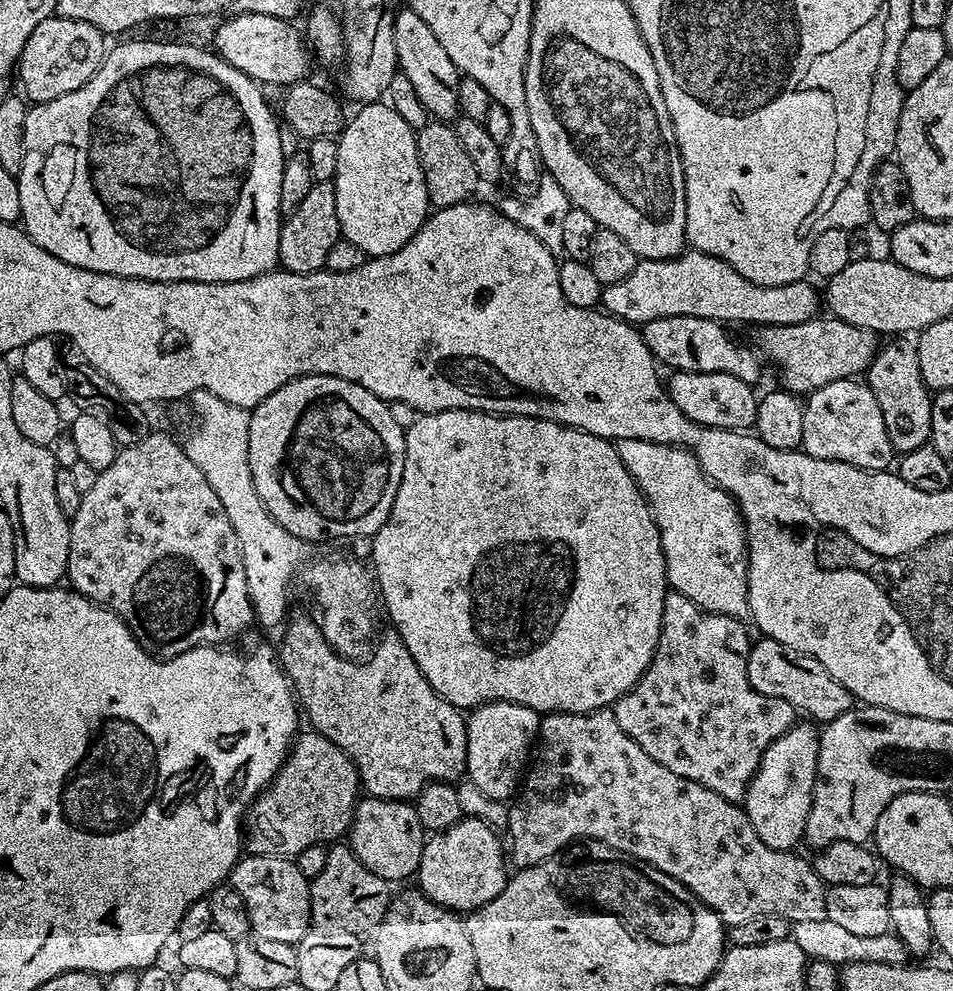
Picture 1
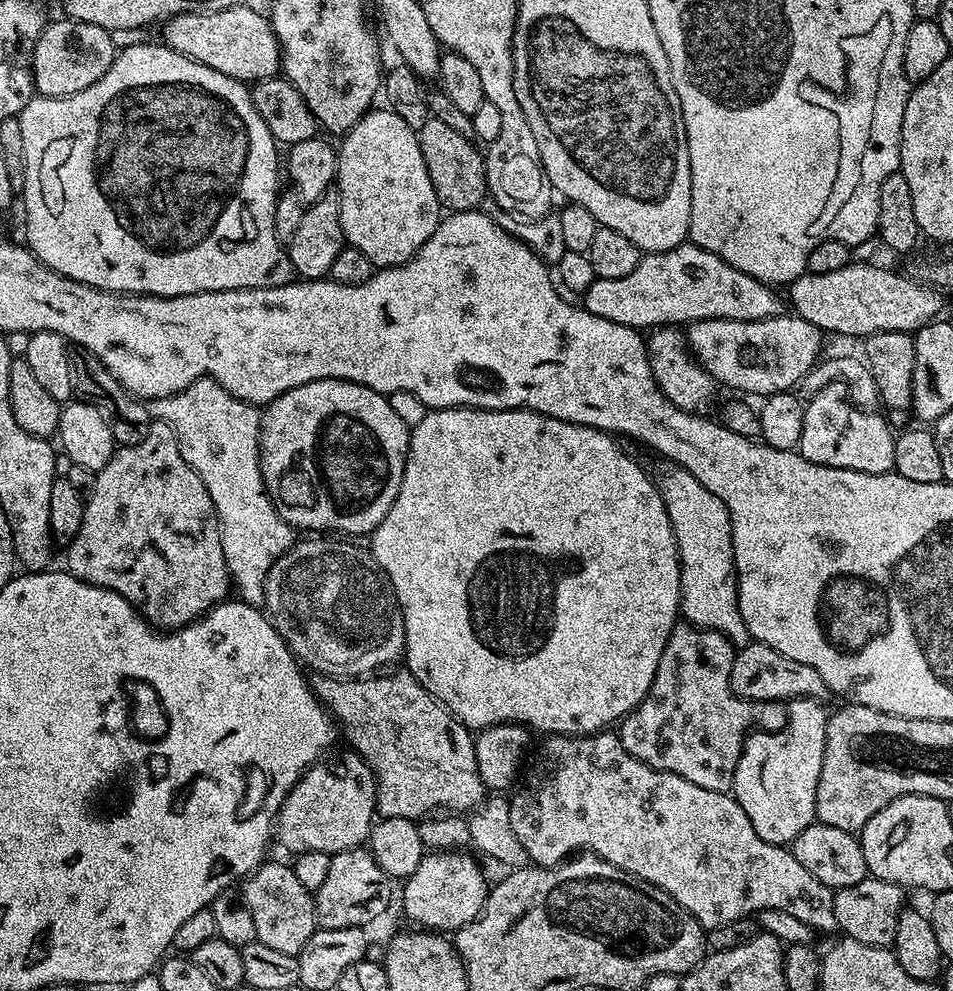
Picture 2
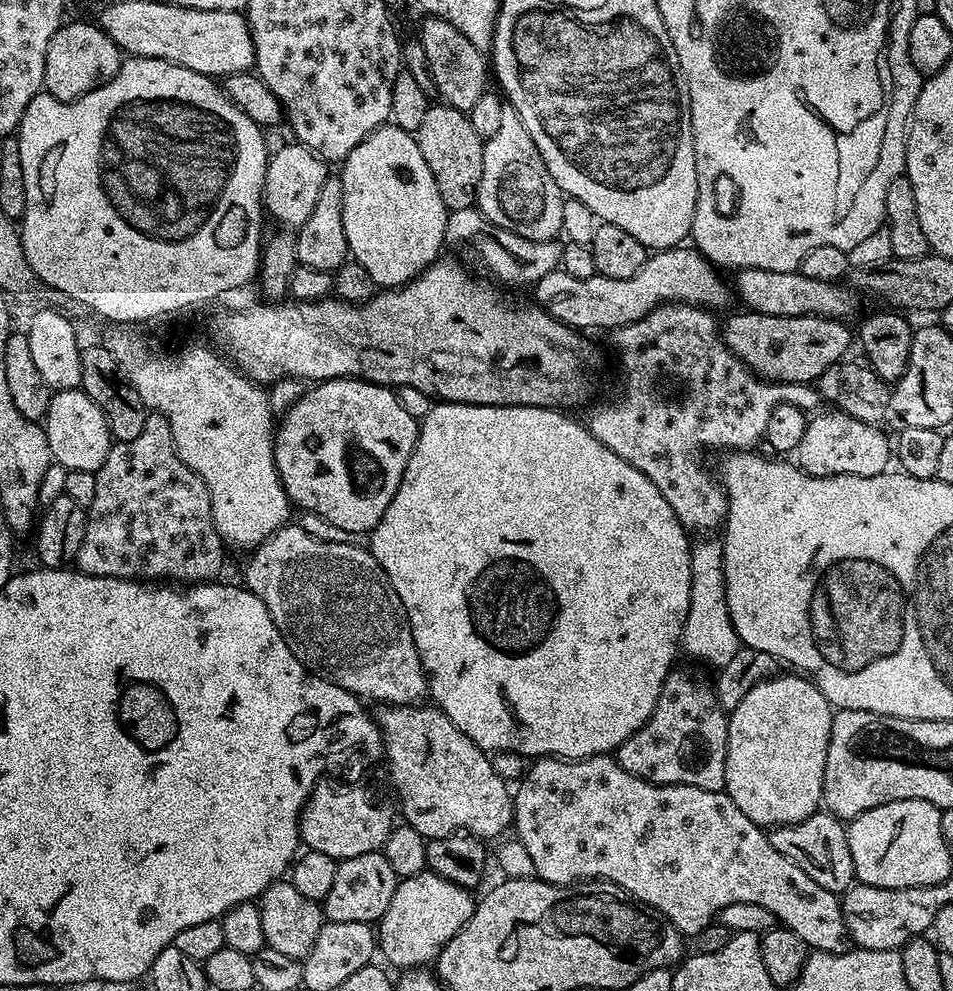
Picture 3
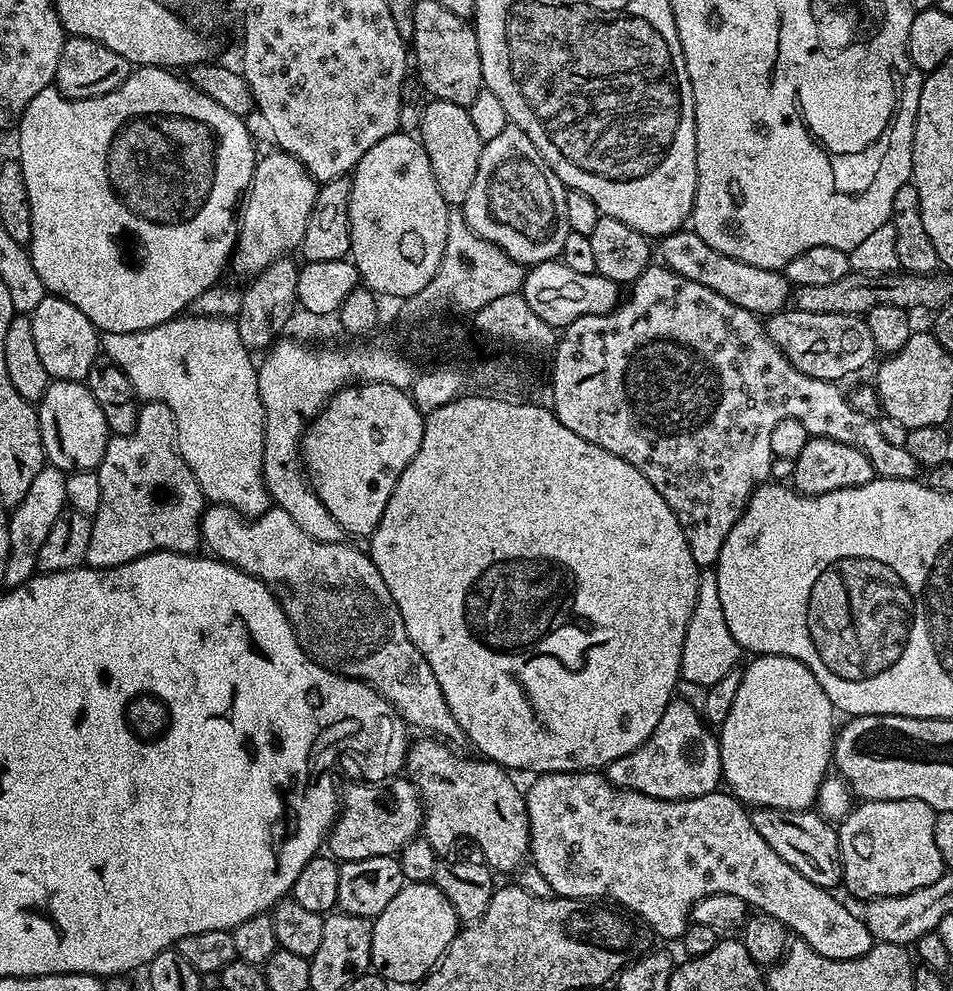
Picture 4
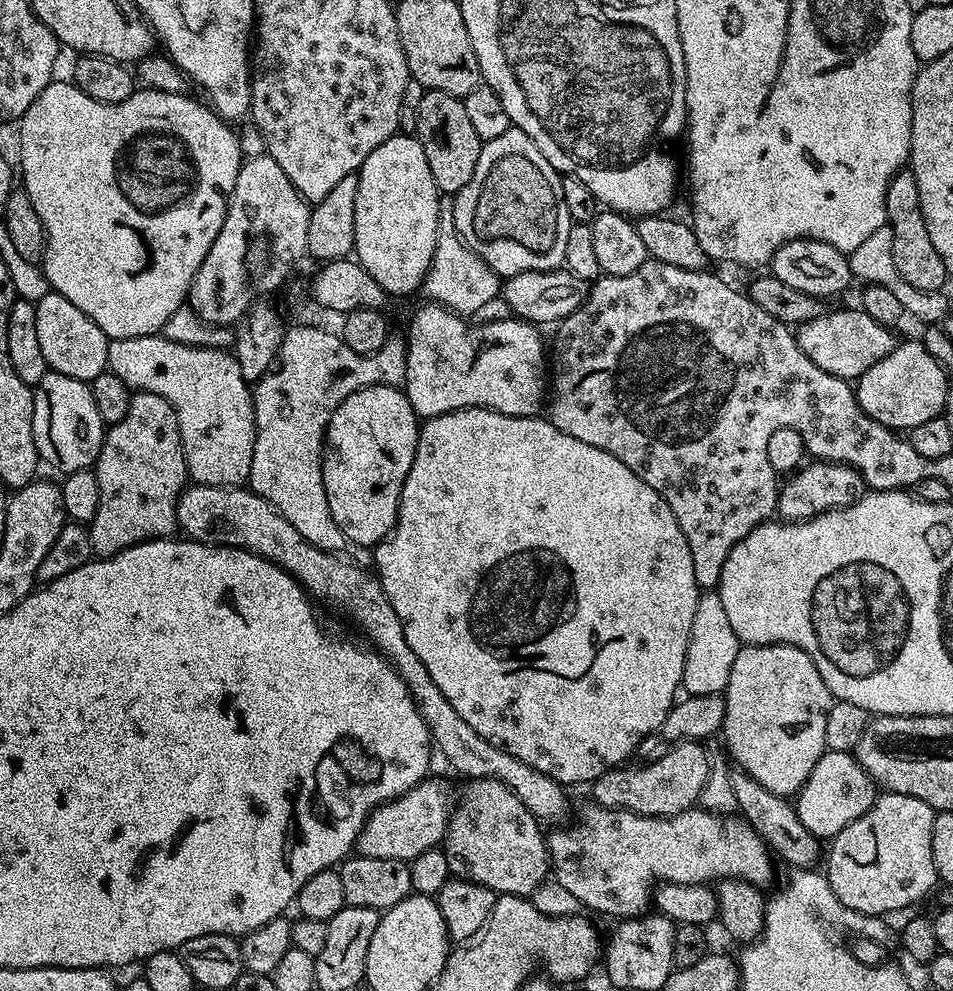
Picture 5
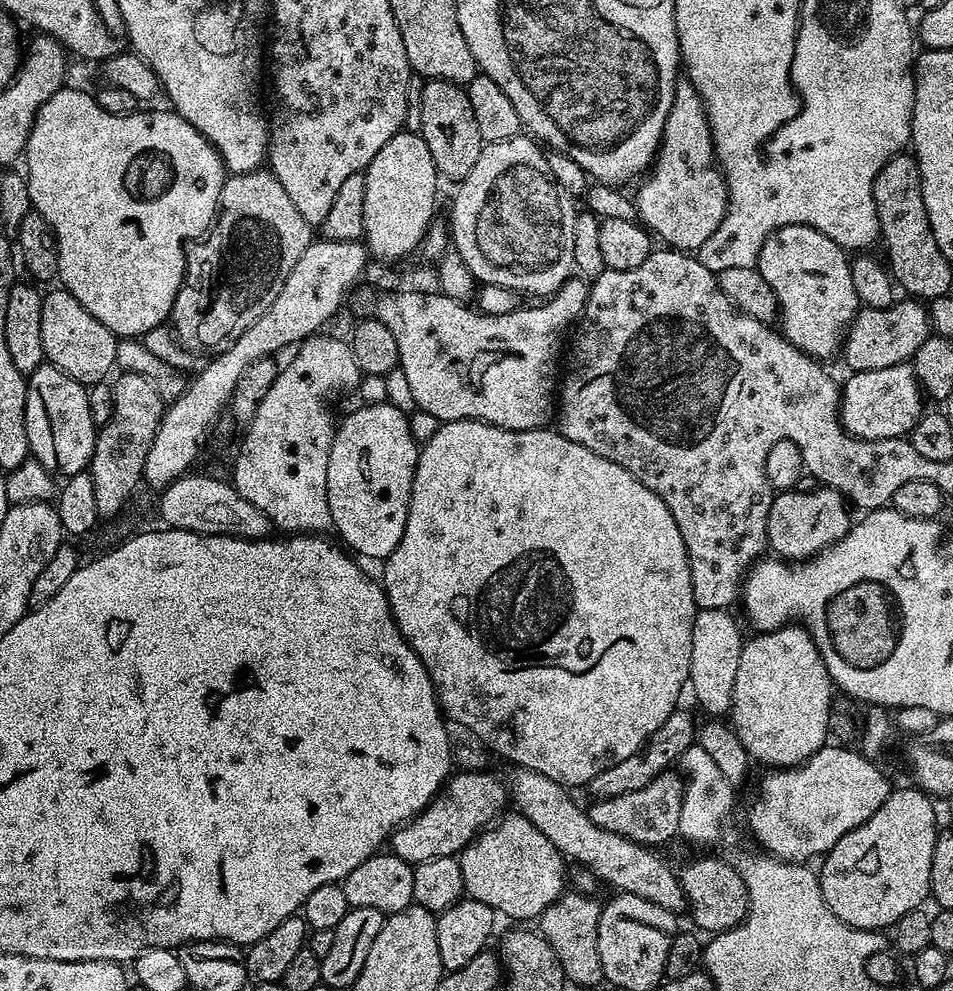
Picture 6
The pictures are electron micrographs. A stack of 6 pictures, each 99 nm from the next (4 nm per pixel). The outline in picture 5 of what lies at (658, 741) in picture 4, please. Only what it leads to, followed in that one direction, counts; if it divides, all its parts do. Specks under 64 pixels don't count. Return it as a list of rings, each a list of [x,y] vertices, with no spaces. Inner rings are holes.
[[[681,740],[667,750],[661,751],[656,760],[636,762],[633,768],[621,766],[612,768],[592,781],[591,799],[601,808],[622,808],[625,812],[643,816],[673,816],[682,814],[687,808],[697,807],[708,777],[710,753],[703,743],[695,740]]]

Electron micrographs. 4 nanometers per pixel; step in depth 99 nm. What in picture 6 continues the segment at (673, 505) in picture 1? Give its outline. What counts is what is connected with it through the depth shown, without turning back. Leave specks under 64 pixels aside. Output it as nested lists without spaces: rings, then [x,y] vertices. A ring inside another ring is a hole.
[[[701,608],[694,618],[694,630],[690,634],[690,670],[688,671],[690,692],[692,688],[697,702],[712,718],[721,715],[720,700],[731,702],[734,698],[734,677],[738,674],[738,658],[744,649],[745,637],[740,636],[740,628],[736,625],[732,614],[727,608],[718,610]]]

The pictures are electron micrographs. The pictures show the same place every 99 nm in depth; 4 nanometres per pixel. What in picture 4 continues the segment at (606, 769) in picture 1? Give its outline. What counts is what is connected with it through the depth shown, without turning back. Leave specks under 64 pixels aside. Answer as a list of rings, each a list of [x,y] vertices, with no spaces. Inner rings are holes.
[[[596,770],[546,772],[537,775],[533,780],[536,781],[529,788],[526,788],[526,795],[524,796],[526,810],[528,811],[528,825],[530,826],[530,860],[542,872],[555,895],[565,896],[571,900],[595,901],[597,898],[603,898],[605,901],[627,910],[633,917],[639,918],[641,921],[644,919],[662,939],[679,941],[683,937],[684,931],[688,929],[692,908],[697,902],[710,894],[735,894],[736,897],[742,898],[742,902],[748,904],[749,909],[765,916],[778,918],[778,922],[782,922],[793,937],[806,941],[822,958],[853,960],[854,958],[862,958],[872,949],[874,941],[863,919],[857,913],[855,916],[838,897],[832,896],[836,894],[814,882],[810,882],[810,878],[798,874],[798,870],[794,870],[794,866],[790,866],[790,862],[778,858],[778,854],[774,854],[774,850],[770,850],[770,846],[762,839],[762,834],[758,834],[758,830],[754,830],[754,822],[749,809],[727,791],[717,790],[689,800],[659,800],[658,798],[650,798],[646,794],[638,794],[634,790],[622,790],[611,784],[607,775]]]

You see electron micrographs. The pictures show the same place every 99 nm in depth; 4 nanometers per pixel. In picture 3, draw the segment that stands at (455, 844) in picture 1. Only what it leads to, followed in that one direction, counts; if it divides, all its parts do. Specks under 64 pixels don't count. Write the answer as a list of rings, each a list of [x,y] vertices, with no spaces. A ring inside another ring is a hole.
[[[427,870],[416,876],[403,877],[394,890],[394,898],[390,898],[390,906],[386,906],[386,914],[378,921],[378,948],[384,956],[399,970],[414,970],[419,966],[428,966],[439,956],[440,951],[466,926],[466,922],[476,909],[473,893],[467,888],[458,886],[453,880],[447,880]]]

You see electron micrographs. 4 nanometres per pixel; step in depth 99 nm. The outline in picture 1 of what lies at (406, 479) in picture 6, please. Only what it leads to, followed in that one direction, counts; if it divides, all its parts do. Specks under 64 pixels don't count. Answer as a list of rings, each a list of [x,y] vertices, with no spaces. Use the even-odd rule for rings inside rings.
[[[298,376],[286,382],[286,386],[274,390],[274,394],[270,394],[270,398],[263,400],[257,408],[251,409],[248,439],[250,474],[254,478],[254,490],[258,490],[258,498],[262,498],[266,510],[278,522],[278,526],[286,526],[290,534],[309,542],[324,540],[327,536],[375,536],[377,530],[386,522],[392,509],[394,494],[398,494],[398,482],[402,482],[405,425],[396,421],[396,416],[391,410],[393,411],[385,401],[370,394],[370,390],[366,390],[361,384],[337,376]]]

